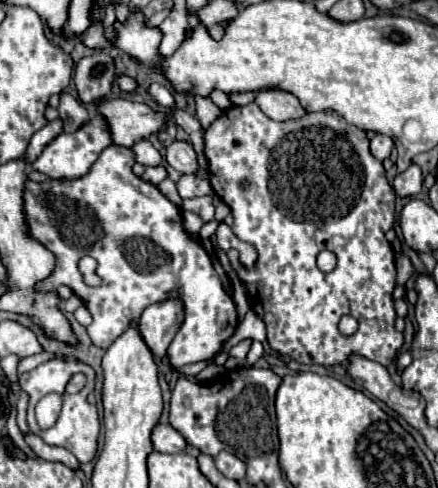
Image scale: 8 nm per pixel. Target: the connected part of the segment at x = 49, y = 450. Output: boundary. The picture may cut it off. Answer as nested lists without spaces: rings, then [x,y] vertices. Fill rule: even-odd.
[[[25,435],[25,441],[45,461],[61,461],[63,465],[67,465],[71,469],[77,469],[79,467],[79,461],[77,461],[75,455],[71,455],[71,451],[67,451],[65,447],[47,445],[37,435]]]

